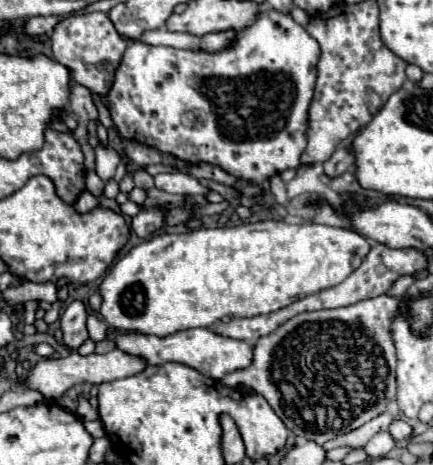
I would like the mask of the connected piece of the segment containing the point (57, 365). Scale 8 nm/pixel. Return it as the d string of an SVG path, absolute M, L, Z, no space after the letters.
M113 349L107 355L79 355L79 353L71 353L65 359L41 359L37 365L33 365L23 379L23 385L29 389L39 391L45 399L59 399L61 395L65 395L73 385L77 383L91 383L91 385L99 385L105 381L115 381L115 379L123 379L129 375L135 375L139 371L143 371L147 365L143 359L127 355L119 349Z

